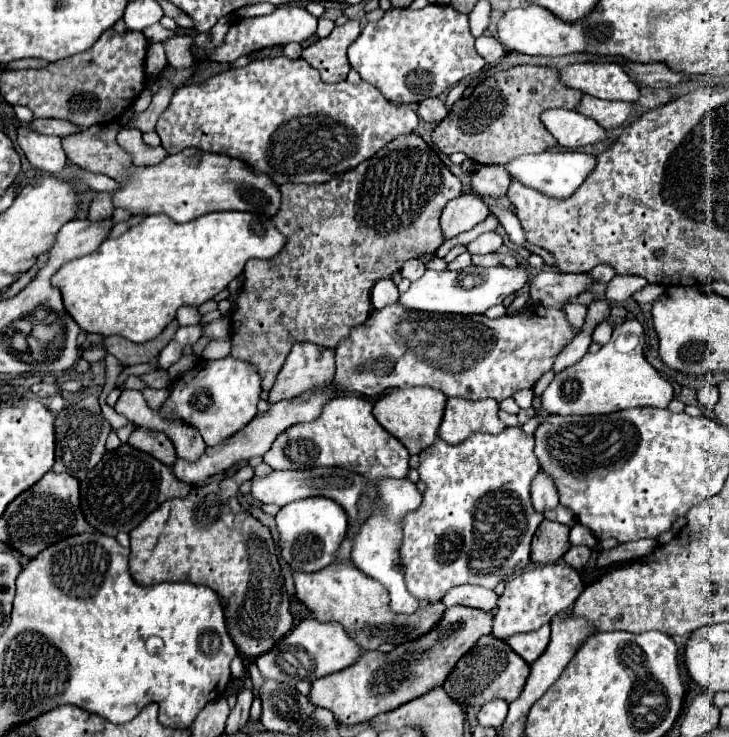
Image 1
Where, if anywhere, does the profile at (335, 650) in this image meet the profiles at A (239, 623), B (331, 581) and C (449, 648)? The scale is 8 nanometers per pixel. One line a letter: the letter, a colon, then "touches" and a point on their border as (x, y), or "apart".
A: touches (276, 643)
B: touches (341, 627)
C: touches (339, 670)

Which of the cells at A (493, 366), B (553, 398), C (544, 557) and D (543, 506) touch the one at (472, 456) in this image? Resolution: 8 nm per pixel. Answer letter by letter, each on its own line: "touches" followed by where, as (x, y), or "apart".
A: apart
B: apart
C: touches (531, 540)
D: touches (530, 496)

